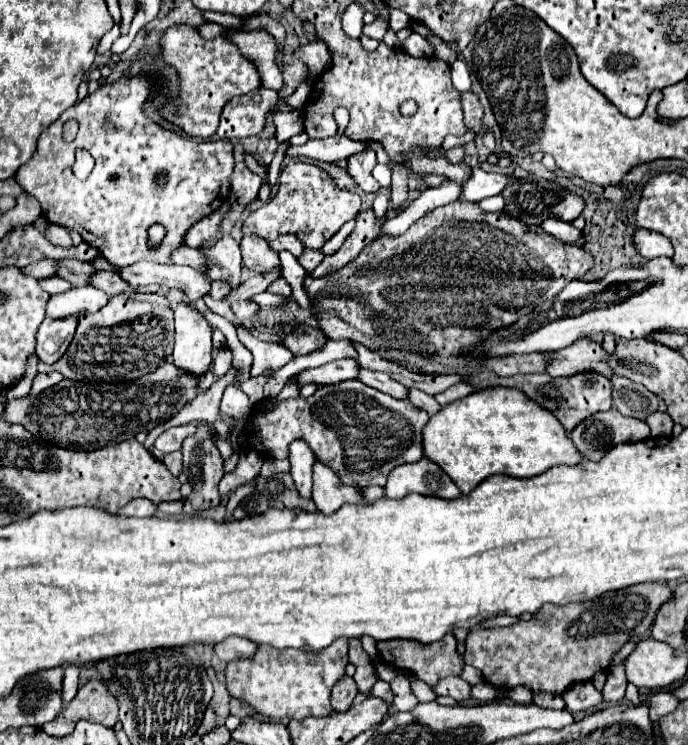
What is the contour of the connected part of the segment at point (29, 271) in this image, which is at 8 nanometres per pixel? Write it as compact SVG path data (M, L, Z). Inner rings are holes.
M44 258L38 264L28 264L28 266L20 268L20 272L26 274L26 276L32 276L32 278L38 278L38 280L48 278L48 276L52 276L56 272L56 262L50 260L50 258Z

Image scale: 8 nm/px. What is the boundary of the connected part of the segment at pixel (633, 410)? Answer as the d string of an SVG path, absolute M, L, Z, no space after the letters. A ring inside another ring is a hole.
M616 374L612 376L612 384L614 384L614 392L612 392L614 408L620 410L624 416L646 420L648 414L658 410L658 398L642 384Z

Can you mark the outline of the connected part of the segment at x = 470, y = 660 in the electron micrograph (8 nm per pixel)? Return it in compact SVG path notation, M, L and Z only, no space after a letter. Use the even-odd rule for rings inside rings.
M644 582L638 586L606 592L598 600L542 606L538 616L512 626L472 628L466 636L464 662L478 668L484 680L496 688L526 686L532 692L562 694L570 684L586 682L596 672L610 668L612 656L632 634L648 634L658 608L670 600L668 584Z

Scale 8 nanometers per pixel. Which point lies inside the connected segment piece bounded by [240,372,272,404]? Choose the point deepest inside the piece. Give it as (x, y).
(253, 387)

